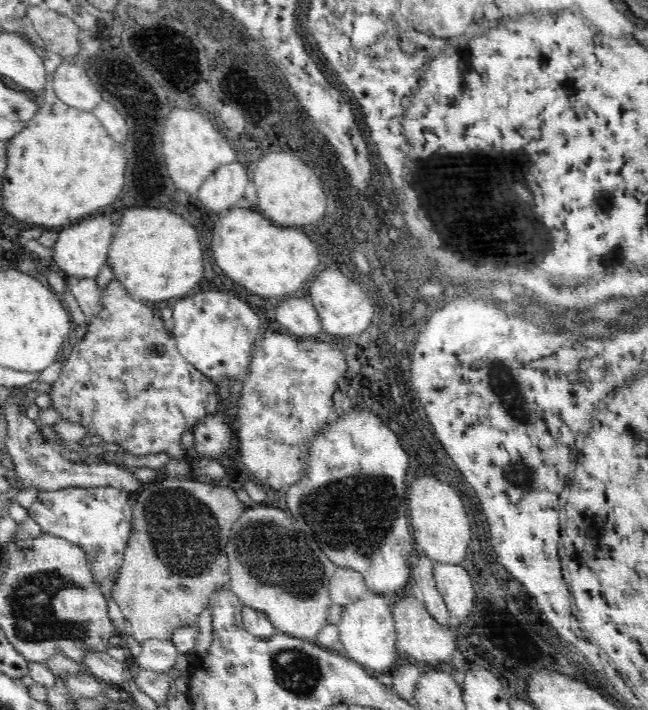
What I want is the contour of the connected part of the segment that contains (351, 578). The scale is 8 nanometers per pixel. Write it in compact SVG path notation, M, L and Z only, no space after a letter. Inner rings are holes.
M337 567L330 582L330 594L333 603L349 605L370 592L364 576L354 570Z

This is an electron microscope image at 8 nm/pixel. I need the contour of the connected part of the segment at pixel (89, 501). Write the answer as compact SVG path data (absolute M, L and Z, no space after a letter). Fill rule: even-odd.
M66 487L62 490L39 493L28 513L40 524L42 532L50 532L85 546L90 558L93 559L97 579L101 585L105 579L115 580L117 568L122 560L126 539L131 529L132 508L127 502L129 496L130 492L114 487Z

